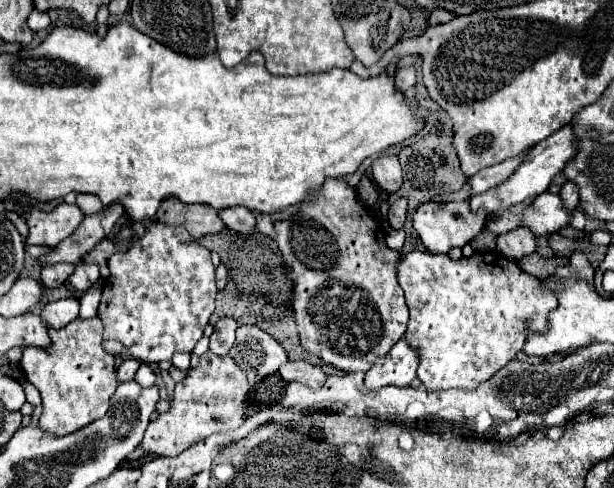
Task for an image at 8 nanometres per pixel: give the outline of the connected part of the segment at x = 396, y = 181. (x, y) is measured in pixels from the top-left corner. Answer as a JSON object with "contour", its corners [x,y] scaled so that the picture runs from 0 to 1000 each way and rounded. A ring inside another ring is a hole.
{"contour":[[[622,320],[609,332],[606,340],[606,361],[609,361],[609,373],[619,381],[619,389],[632,393],[632,398],[642,398],[655,385],[655,344],[651,344],[651,332],[645,320]]]}

